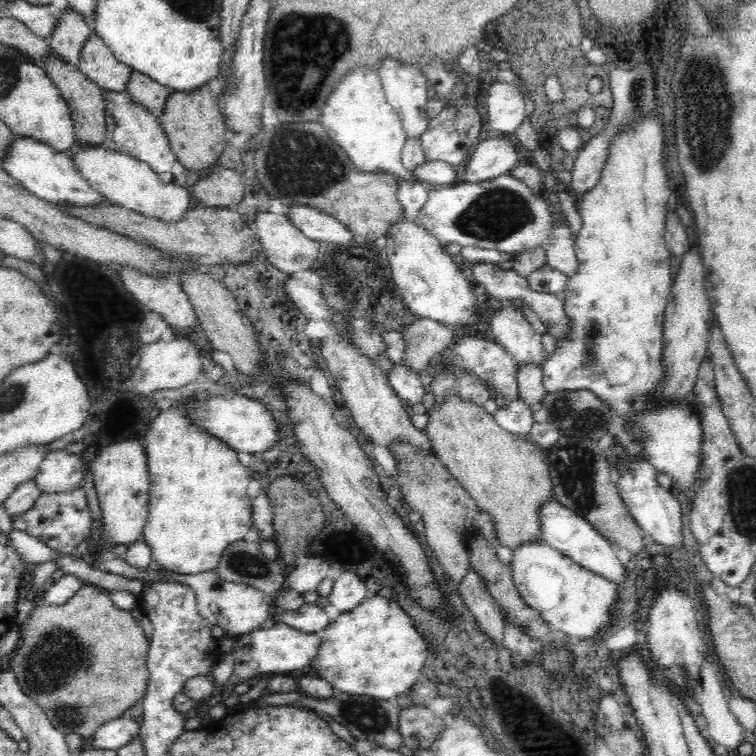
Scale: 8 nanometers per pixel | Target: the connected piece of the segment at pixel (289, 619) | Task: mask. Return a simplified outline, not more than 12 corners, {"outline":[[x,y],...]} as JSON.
{"outline":[[310,603],[284,610],[281,621],[306,634],[321,634],[330,622]]}

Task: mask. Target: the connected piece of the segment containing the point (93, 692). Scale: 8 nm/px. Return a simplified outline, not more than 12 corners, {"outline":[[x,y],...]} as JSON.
{"outline":[[83,584],[38,603],[10,669],[42,634],[72,632],[90,668],[29,697],[54,728],[88,738],[142,703],[150,641],[130,610]]}

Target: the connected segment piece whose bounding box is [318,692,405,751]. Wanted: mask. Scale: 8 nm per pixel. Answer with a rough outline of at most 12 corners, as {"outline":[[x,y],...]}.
{"outline":[[338,692],[319,712],[357,740],[405,745],[395,701]]}

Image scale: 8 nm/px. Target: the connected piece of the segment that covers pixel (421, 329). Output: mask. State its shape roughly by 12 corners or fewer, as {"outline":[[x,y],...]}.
{"outline":[[421,318],[404,328],[413,373],[453,340],[455,326]]}

